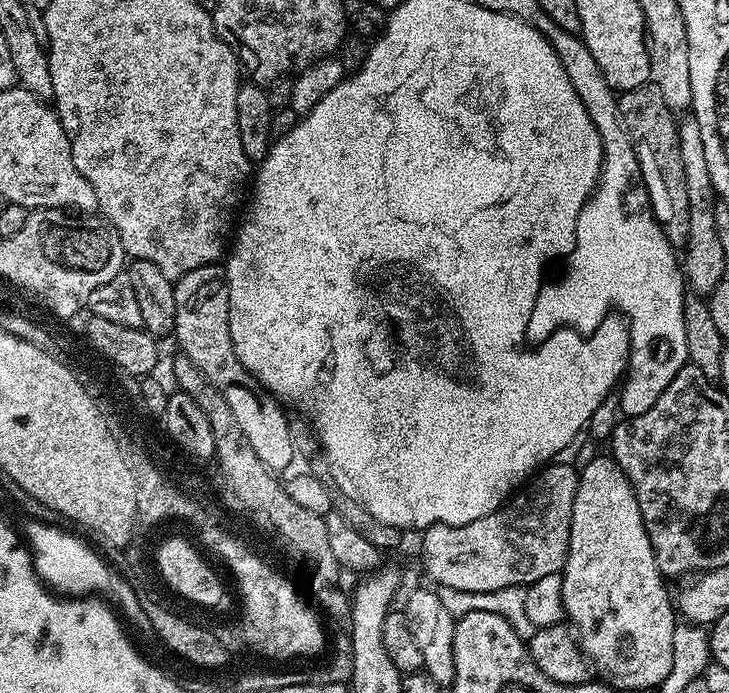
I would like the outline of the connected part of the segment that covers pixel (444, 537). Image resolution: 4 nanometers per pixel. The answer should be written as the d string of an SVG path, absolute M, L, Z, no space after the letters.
M552 462L486 518L462 526L431 524L423 529L424 568L431 583L463 592L493 592L506 586L523 588L546 574L563 573L577 479L573 465Z

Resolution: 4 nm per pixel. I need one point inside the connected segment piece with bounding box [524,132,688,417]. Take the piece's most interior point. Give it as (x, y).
(620, 259)

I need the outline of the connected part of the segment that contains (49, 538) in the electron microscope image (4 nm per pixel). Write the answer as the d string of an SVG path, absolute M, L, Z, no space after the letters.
M35 518L26 522L28 523L24 526L24 532L22 528L22 534L29 551L32 553L36 575L47 587L61 595L74 598L116 596L121 613L124 611L130 619L136 622L141 623L143 621L144 612L140 608L131 586L108 570L108 566L104 565L100 554L91 545L53 524L47 524Z

